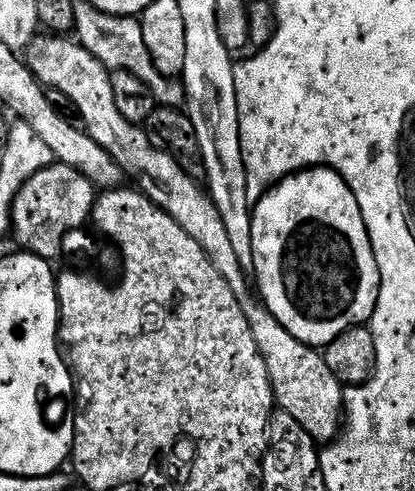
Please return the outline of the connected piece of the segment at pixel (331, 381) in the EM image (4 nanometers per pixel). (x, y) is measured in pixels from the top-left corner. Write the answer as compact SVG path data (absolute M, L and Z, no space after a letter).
M59 33L40 34L28 45L25 62L44 88L65 93L65 97L69 97L69 101L81 109L87 135L93 137L93 141L97 141L97 145L101 145L101 149L105 149L105 153L109 153L117 165L121 165L124 176L131 178L132 175L140 183L136 184L143 194L165 213L169 213L173 221L177 221L177 225L181 225L181 229L185 229L185 233L189 233L189 237L193 237L193 241L205 249L213 269L217 269L217 273L225 277L229 289L233 289L249 321L249 329L253 329L253 341L257 341L257 349L265 361L278 410L294 417L301 429L315 438L316 444L332 442L338 436L345 419L344 384L340 383L333 369L329 369L316 348L297 341L297 337L293 337L293 333L289 333L285 325L281 325L281 321L277 321L271 310L263 306L253 294L248 272L244 271L241 261L237 261L237 252L229 241L225 221L221 221L221 213L217 211L217 205L205 190L204 184L189 177L189 173L177 165L172 155L153 142L152 136L142 126L121 117L117 101L113 98L111 72L74 38Z

